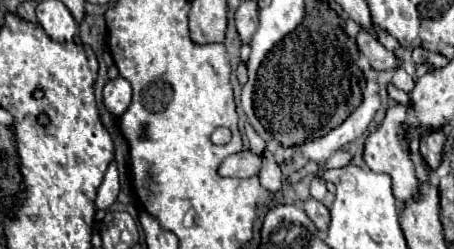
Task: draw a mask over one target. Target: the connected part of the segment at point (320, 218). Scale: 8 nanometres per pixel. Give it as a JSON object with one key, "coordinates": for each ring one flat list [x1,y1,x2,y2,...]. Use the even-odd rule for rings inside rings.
{"coordinates":[[314,198,306,200,306,202,304,202,304,212,310,216,310,220,316,224,318,230,322,230,322,232,328,230,330,212,328,212,328,208,326,208,322,202,318,202,318,200,314,200]]}

